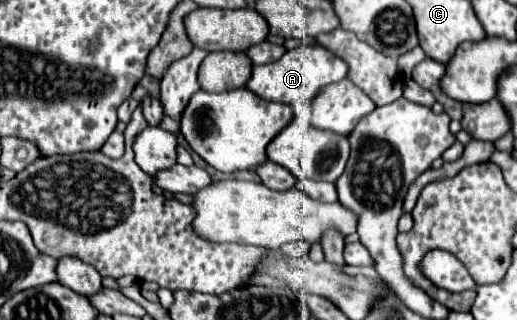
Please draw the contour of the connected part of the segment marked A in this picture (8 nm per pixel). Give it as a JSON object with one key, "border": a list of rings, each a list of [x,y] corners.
{"border":[[[314,43],[314,45],[302,45],[298,49],[286,51],[282,59],[266,65],[256,65],[252,69],[252,77],[246,83],[246,89],[256,93],[258,97],[264,97],[266,101],[280,101],[293,108],[294,113],[307,113],[312,108],[312,101],[316,93],[330,83],[346,79],[346,63],[330,53],[326,47]]]}

